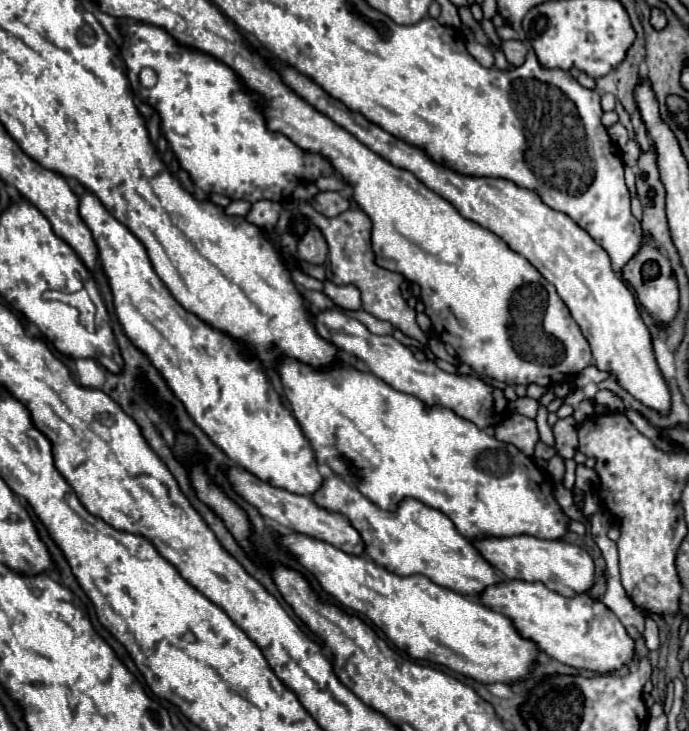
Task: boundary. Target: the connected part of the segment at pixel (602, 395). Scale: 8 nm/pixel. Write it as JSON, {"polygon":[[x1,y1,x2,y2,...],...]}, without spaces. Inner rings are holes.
{"polygon":[[598,390,598,394,594,396,594,402,596,404,606,404,612,412,624,412,622,400,614,392,610,392,610,390]]}

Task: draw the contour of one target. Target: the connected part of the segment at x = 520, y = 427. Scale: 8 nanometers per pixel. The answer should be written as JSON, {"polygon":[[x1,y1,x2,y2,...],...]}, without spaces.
{"polygon":[[512,414,495,426,495,437,502,442,514,444,526,456,532,456,534,446,538,442,536,422,522,416,522,414]]}

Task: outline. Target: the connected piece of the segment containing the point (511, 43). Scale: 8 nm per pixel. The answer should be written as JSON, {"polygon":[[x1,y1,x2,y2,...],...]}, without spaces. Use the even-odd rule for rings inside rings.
{"polygon":[[506,40,502,42,502,52,506,54,508,62,512,66,522,66,524,64,524,58,526,58,526,48,520,40]]}

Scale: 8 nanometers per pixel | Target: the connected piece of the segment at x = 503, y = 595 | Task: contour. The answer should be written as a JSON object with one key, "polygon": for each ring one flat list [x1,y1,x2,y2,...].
{"polygon":[[504,580,486,588,480,602,508,616,524,638,534,640,542,652,566,666,608,674,630,664,636,654,634,638,626,632,616,614,590,594,564,598,548,590,542,582]]}

